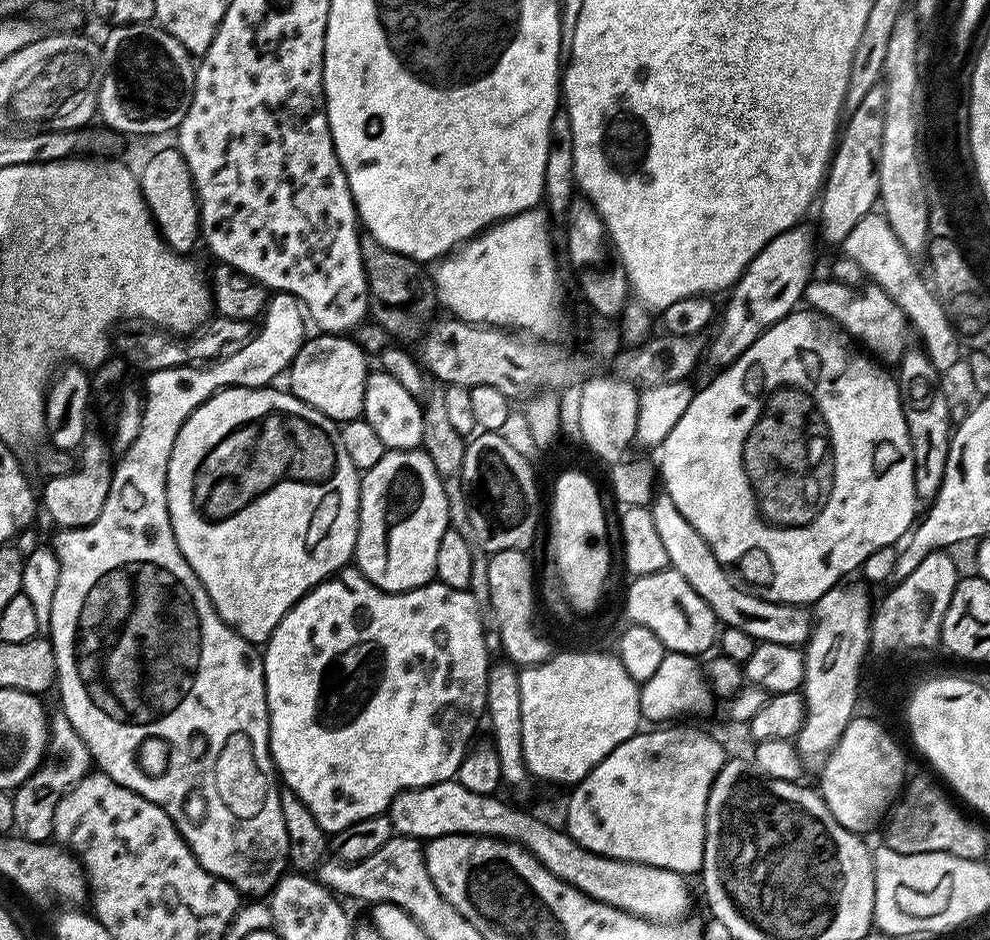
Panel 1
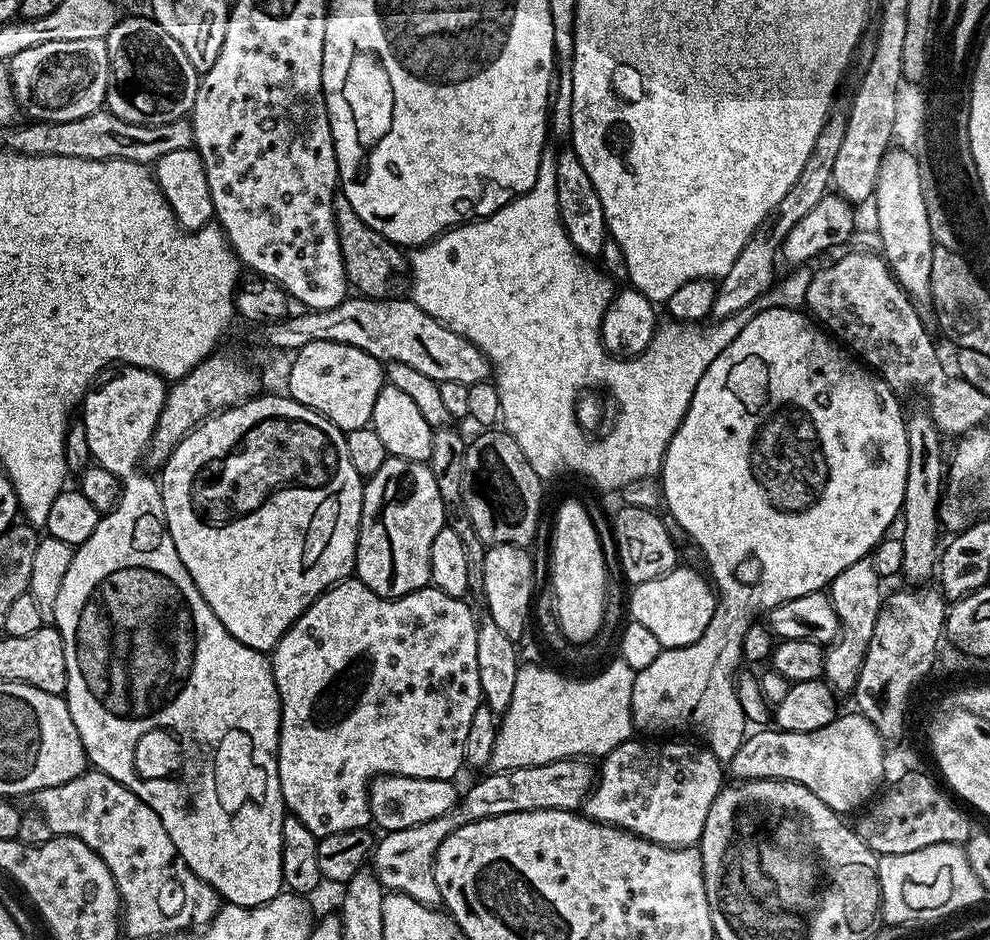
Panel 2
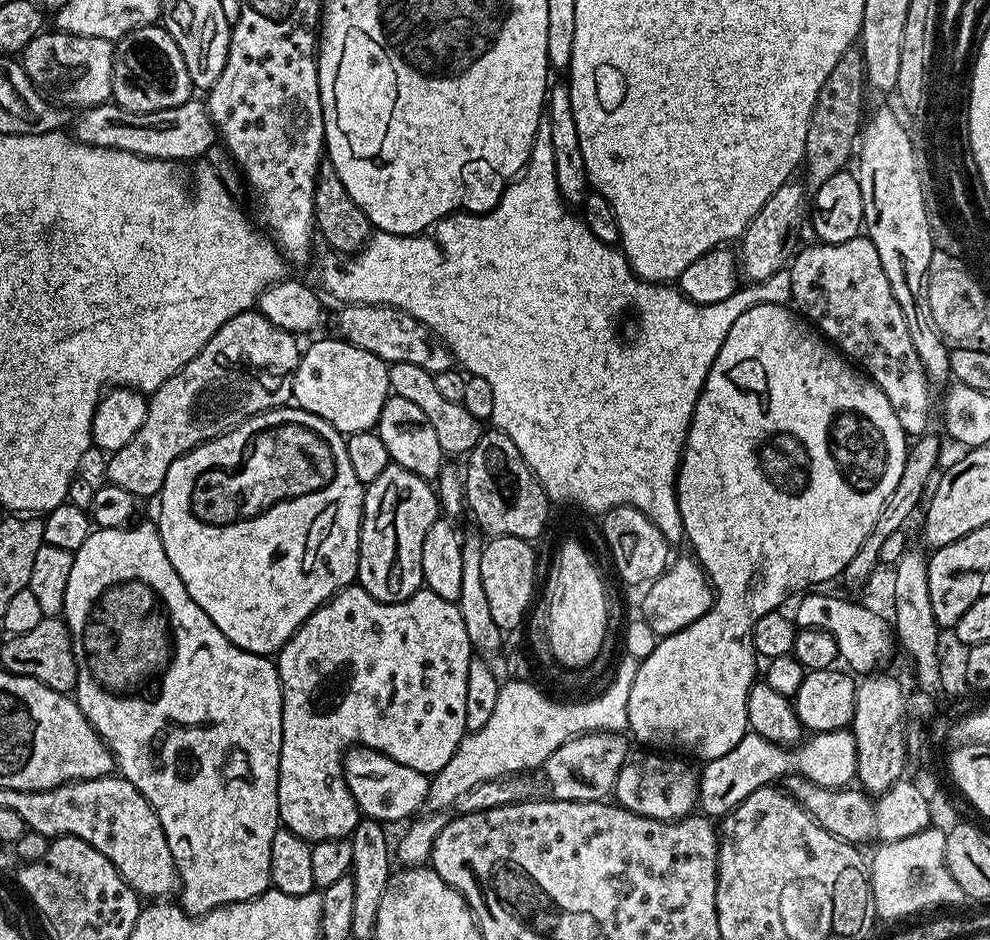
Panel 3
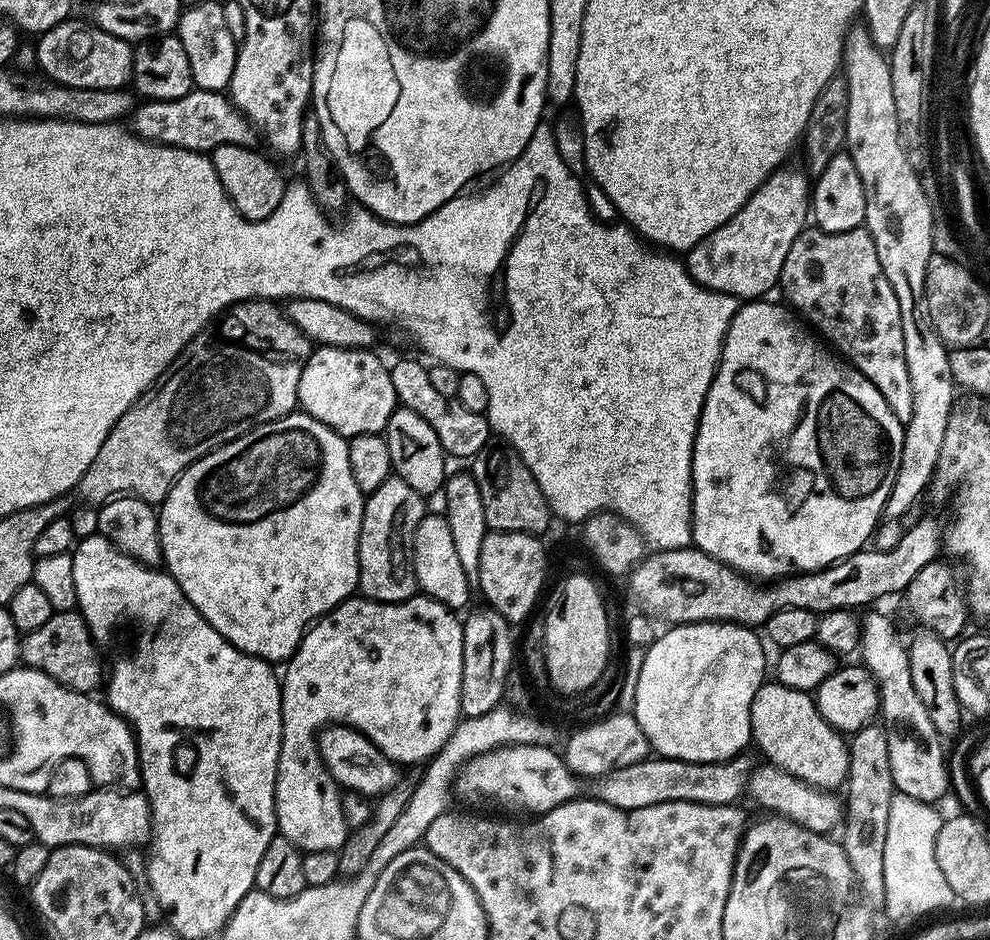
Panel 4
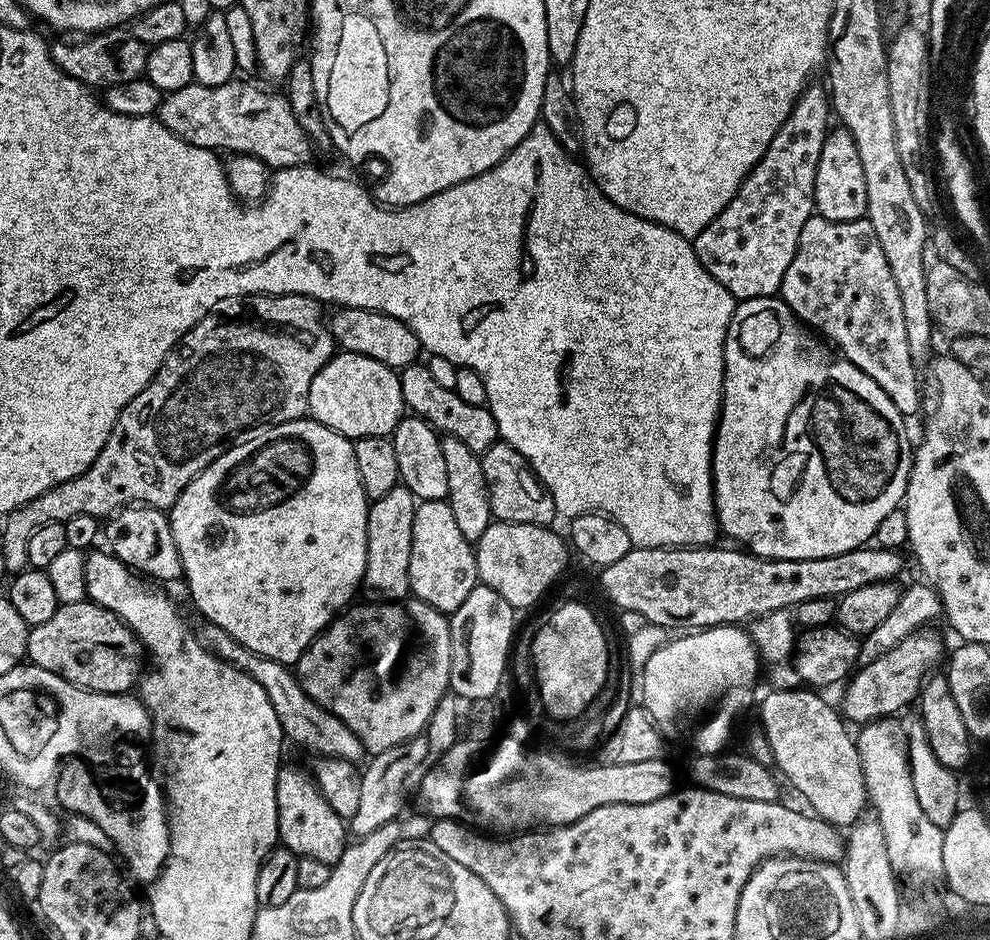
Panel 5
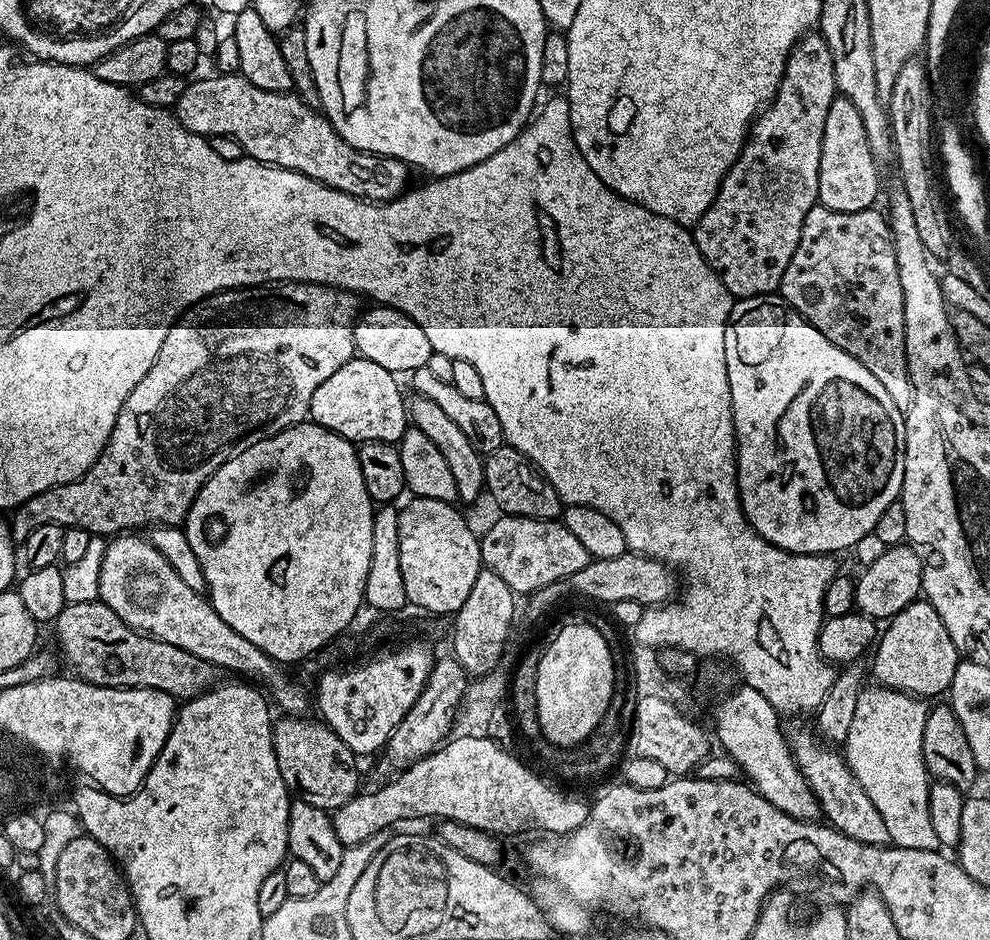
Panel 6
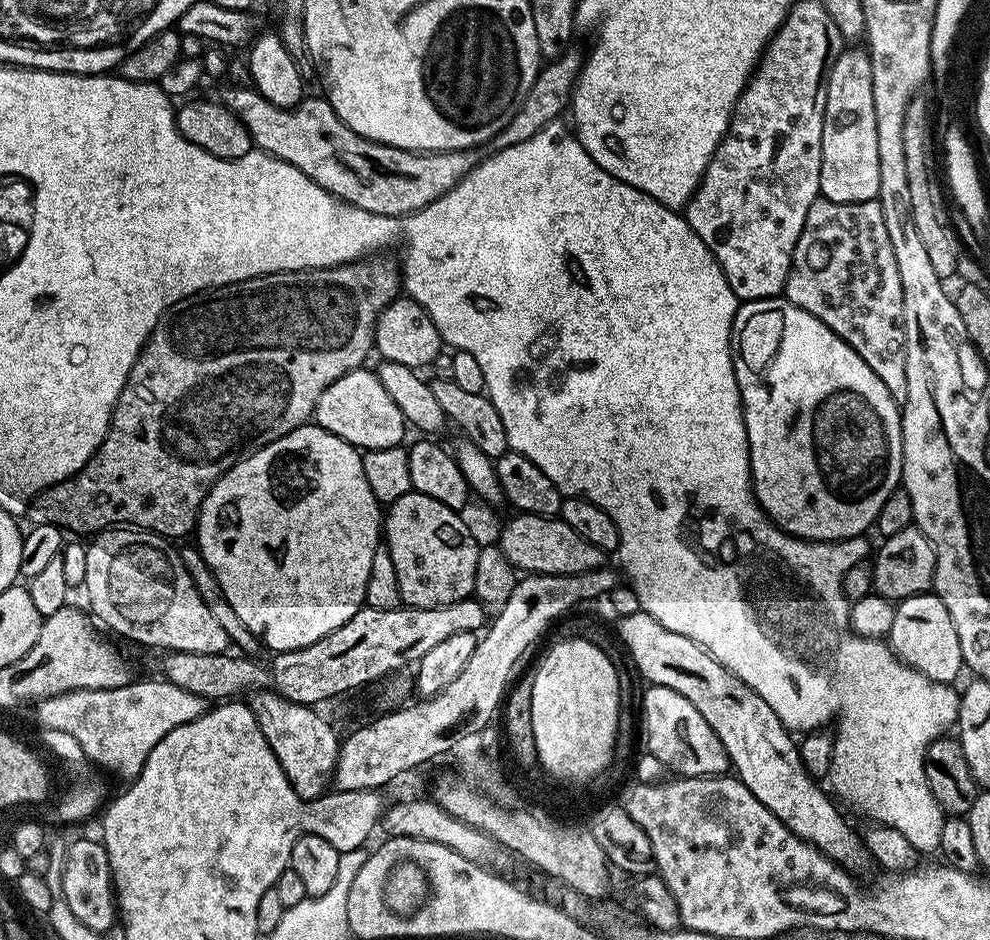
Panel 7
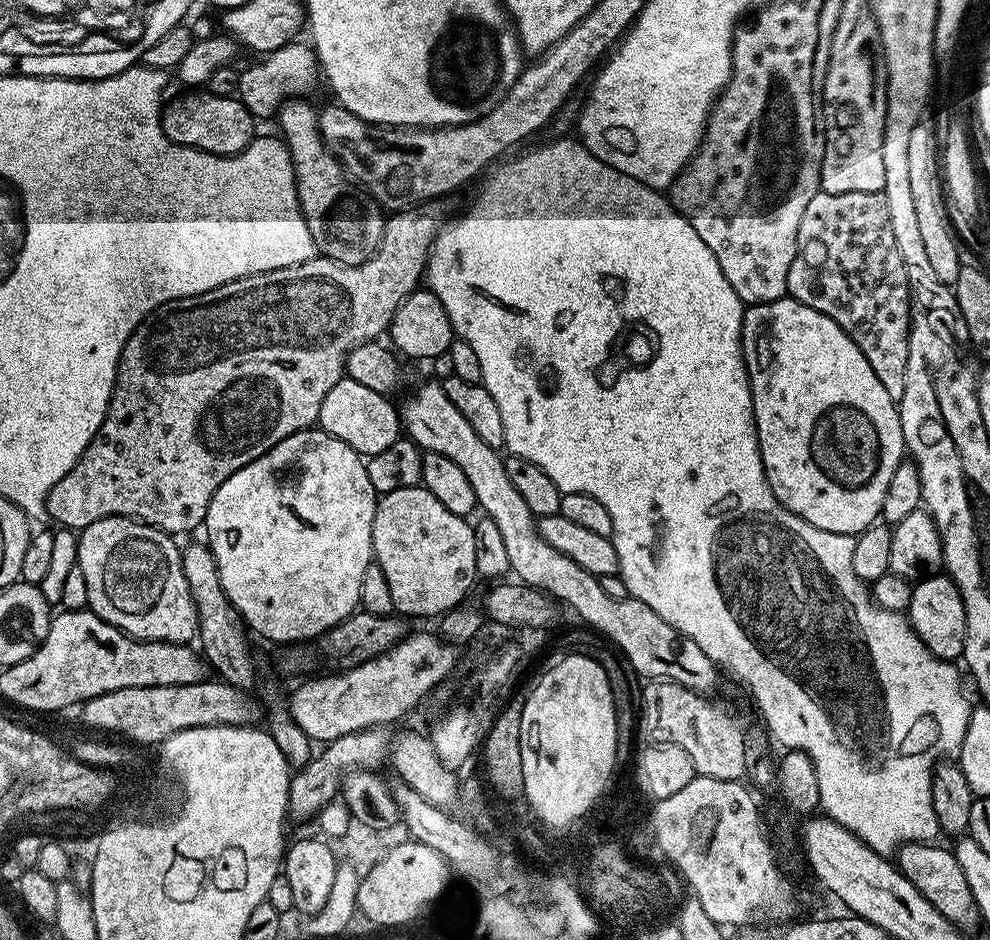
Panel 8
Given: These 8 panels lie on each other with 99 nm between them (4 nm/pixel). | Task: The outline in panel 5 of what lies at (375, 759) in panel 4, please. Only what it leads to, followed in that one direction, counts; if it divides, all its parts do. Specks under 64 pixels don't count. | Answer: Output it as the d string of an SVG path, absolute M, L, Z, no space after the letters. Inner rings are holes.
M208 626L205 629L205 632L202 632L205 645L228 664L250 674L250 678L254 678L254 682L258 682L258 686L262 686L262 690L266 690L266 698L270 698L270 706L274 706L274 714L278 714L278 722L282 726L285 737L291 743L293 740L294 743L301 744L306 751L316 752L312 754L320 758L333 756L353 762L365 759L364 744L360 741L363 740L361 733L350 730L350 726L346 726L346 722L342 722L342 718L338 718L333 712L322 707L314 698L310 698L300 685L300 679L297 678L295 671L289 665L254 654L246 646L242 646L237 640L230 638L230 634L226 634L220 628Z

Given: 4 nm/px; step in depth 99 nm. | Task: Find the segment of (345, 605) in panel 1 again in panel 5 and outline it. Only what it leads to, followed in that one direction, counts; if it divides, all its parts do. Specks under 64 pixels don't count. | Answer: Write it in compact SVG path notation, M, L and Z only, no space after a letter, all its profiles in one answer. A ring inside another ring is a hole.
M415 598L405 599L403 602L364 602L361 608L352 606L343 614L336 617L319 636L316 641L308 647L300 656L294 665L294 671L300 685L306 690L306 694L310 698L314 698L326 710L330 710L338 718L342 718L342 722L346 722L346 726L350 726L350 730L367 734L367 732L384 732L384 748L393 748L399 744L404 744L408 740L413 740L420 732L424 731L424 727L430 722L430 714L434 714L434 710L438 706L438 702L449 691L451 682L451 630L449 628L449 617L445 613L434 610L426 602ZM281 767L276 775L276 805L278 805L278 840L296 856L318 858L318 862L337 864L346 847L346 824L322 798L315 783L296 768Z

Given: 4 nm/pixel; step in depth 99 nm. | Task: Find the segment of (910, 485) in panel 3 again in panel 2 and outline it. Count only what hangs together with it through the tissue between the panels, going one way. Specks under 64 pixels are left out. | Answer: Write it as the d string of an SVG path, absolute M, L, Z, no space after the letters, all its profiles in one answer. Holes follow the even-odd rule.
M868 558L854 562L854 566L846 566L846 570L838 574L838 578L830 581L830 599L840 623L840 630L824 653L823 679L837 693L851 693L855 689L860 667L870 646L870 634L874 634L874 622L878 622L878 610L882 603L880 584L882 577L878 570L874 570L871 559Z

